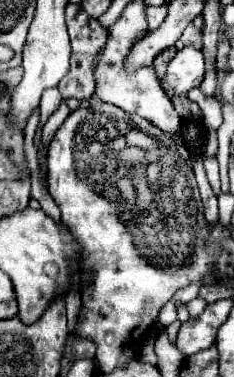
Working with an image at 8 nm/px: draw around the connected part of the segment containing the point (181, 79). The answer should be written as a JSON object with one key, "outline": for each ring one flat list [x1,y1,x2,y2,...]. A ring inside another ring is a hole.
{"outline":[[184,47,170,61,166,75,162,77,162,89,168,97,184,95,198,87,204,79,204,55,196,47]]}

